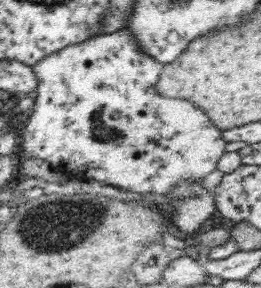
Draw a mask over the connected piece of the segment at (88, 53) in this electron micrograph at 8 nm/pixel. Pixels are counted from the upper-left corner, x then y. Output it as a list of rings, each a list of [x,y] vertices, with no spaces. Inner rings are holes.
[[[119,29],[114,33],[90,38],[83,41],[83,43],[69,45],[69,47],[61,49],[60,52],[48,55],[45,59],[39,61],[37,65],[33,65],[35,78],[39,78],[39,87],[37,87],[34,94],[36,101],[33,113],[22,133],[21,146],[25,157],[43,159],[43,161],[52,164],[55,169],[61,170],[71,177],[85,180],[95,179],[102,185],[112,185],[113,187],[129,189],[129,191],[143,194],[162,193],[165,195],[181,180],[189,180],[189,182],[203,180],[209,173],[215,171],[219,158],[225,153],[226,141],[223,139],[222,131],[211,122],[211,118],[203,112],[203,109],[192,105],[187,99],[168,99],[157,92],[157,81],[159,81],[159,75],[164,65],[143,52],[135,39],[130,29]]]

